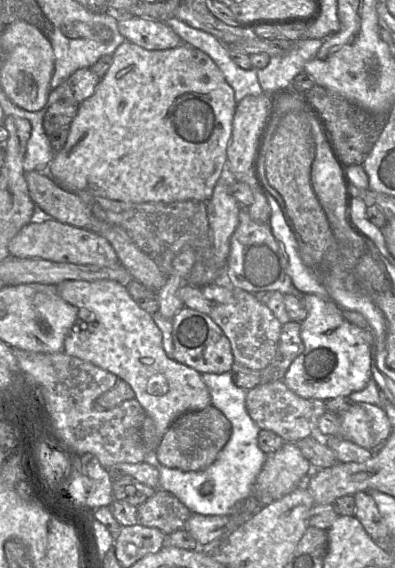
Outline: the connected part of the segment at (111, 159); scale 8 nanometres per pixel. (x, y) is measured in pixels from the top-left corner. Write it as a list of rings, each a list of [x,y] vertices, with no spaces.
[[[125,41],[117,47],[112,57],[111,66],[101,78],[93,95],[79,105],[78,112],[69,126],[66,144],[60,151],[55,152],[54,159],[47,169],[48,175],[64,189],[85,190],[115,201],[133,203],[208,201],[218,180],[223,174],[227,174],[227,148],[232,135],[232,123],[237,105],[234,90],[207,54],[185,43],[167,50],[146,50],[135,43]]]

